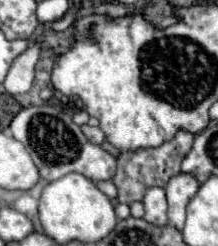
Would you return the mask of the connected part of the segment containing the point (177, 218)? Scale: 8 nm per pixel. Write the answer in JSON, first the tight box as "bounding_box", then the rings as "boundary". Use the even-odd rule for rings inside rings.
{"bounding_box":[166,174,200,230],"boundary":[[[178,174],[170,178],[166,186],[166,198],[168,198],[168,224],[176,226],[178,230],[184,228],[186,218],[186,206],[190,198],[198,192],[200,184],[190,174]]]}

